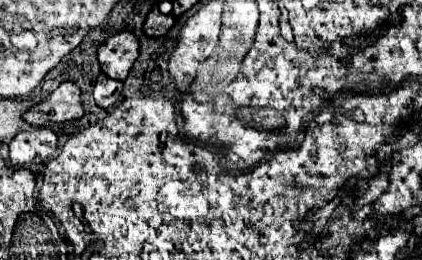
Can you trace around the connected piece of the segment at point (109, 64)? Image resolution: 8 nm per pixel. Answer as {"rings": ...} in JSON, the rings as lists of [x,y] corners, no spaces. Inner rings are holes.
{"rings":[[[121,30],[99,46],[97,58],[103,74],[115,80],[125,80],[133,62],[139,56],[139,42],[133,32]]]}

